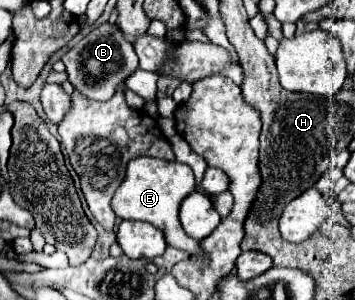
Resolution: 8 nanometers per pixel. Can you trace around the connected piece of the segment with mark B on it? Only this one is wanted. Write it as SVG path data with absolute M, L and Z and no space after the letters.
M106 21L84 35L68 53L64 53L62 63L66 65L68 81L76 91L94 101L108 101L112 99L116 89L124 85L124 81L138 69L138 55L134 51L134 45L122 35L120 27Z

